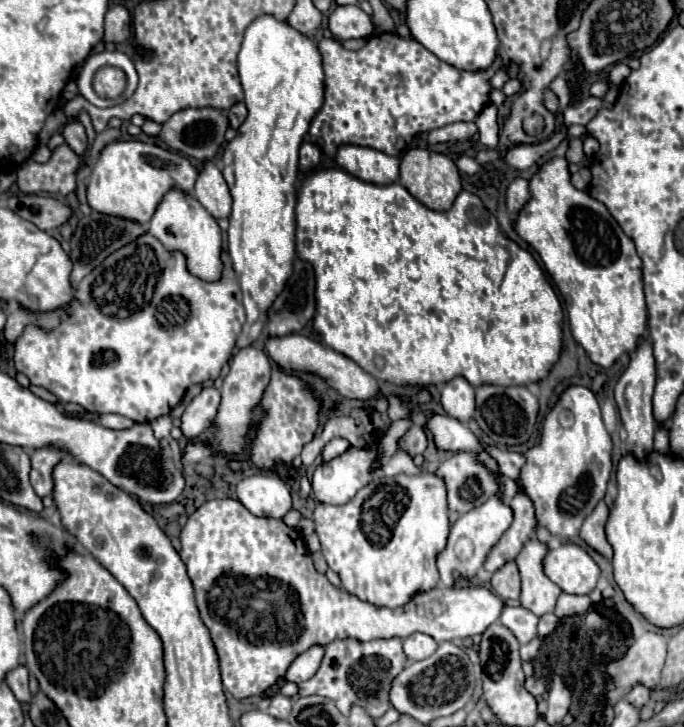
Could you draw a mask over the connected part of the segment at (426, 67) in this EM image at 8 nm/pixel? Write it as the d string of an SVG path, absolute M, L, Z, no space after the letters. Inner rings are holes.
M372 34L364 48L352 52L338 40L322 38L318 42L324 68L324 104L310 124L310 142L318 146L326 156L334 156L342 144L356 144L380 150L388 156L400 156L412 142L414 134L430 132L454 122L472 122L480 110L488 104L490 78L502 66L498 58L492 68L484 72L462 72L436 58L416 40L406 40L398 34Z

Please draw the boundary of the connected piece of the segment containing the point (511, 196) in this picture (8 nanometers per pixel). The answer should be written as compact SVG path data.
M516 178L510 186L508 186L508 192L506 192L506 204L508 204L508 210L518 214L524 204L530 200L530 190L528 190L528 182L522 180L522 178Z

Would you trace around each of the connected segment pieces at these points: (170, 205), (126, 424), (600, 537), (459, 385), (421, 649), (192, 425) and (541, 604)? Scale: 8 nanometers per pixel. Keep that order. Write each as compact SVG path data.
M170 190L162 202L158 204L150 224L148 232L156 236L168 252L182 252L186 256L188 272L198 276L206 282L216 282L222 278L222 232L218 222L202 208L202 204L180 190Z
M102 414L98 418L98 422L106 428L112 428L112 430L124 430L124 428L130 428L134 424L130 418L124 418L124 416L118 416L118 414Z
M600 500L598 506L594 508L594 512L584 520L584 524L580 528L580 538L590 548L594 548L598 554L602 554L606 560L612 560L612 546L608 544L606 532L604 532L608 514L610 514L610 508L606 506L604 500Z
M452 378L444 384L440 402L448 416L468 422L474 414L474 388L464 378Z
M414 634L404 640L404 654L410 662L424 660L424 658L432 656L436 652L436 648L438 648L436 640L426 634Z
M214 386L204 388L188 404L188 408L186 408L184 416L182 416L182 426L180 426L188 440L198 438L202 432L206 432L212 426L218 404L220 404L220 392Z
M532 538L524 544L522 552L516 556L516 564L518 564L520 576L522 576L520 606L528 608L536 616L544 616L544 614L554 612L556 600L562 592L542 572L542 556L546 556L546 550L548 550L546 544Z

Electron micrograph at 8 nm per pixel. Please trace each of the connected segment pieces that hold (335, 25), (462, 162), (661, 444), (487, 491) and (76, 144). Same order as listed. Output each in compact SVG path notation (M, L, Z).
M338 6L328 16L328 28L340 40L366 38L374 32L370 16L360 6Z
M461 155L456 160L457 167L468 175L475 175L482 172L480 165L476 163L473 157L467 155Z
M660 426L660 428L656 430L654 450L660 452L660 454L666 454L666 452L668 452L668 432L666 432L666 426Z
M466 452L444 460L434 474L442 478L446 486L448 510L458 514L470 512L498 492L498 480L494 480L494 476L490 476L490 472L486 472L486 468L482 468L482 464L478 464L474 456Z
M76 120L68 122L68 124L64 126L64 130L62 130L62 136L64 136L66 144L74 150L76 156L82 156L82 154L86 152L86 148L88 148L88 138L86 138L84 126L82 126L80 122L76 122Z

